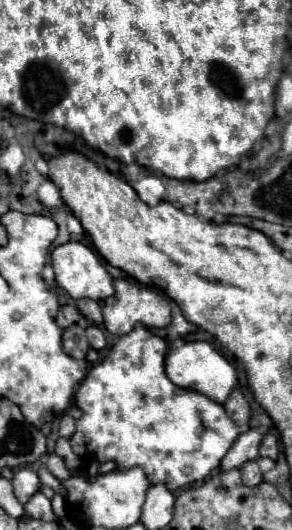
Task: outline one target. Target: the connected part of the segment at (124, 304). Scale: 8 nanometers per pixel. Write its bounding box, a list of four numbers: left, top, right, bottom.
[103,279,171,335]

